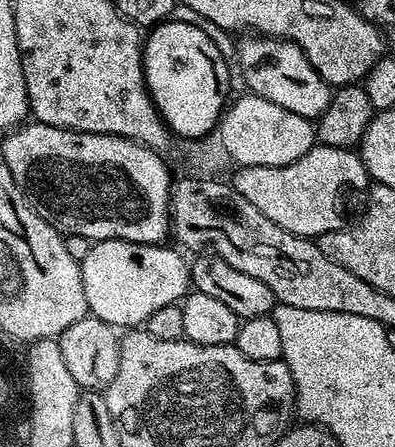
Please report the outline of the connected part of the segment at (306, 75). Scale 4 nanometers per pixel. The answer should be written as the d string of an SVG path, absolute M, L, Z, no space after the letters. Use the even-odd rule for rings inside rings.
M251 34L243 39L246 40L236 47L236 64L242 75L241 82L253 94L272 101L272 105L280 105L280 109L288 109L288 113L296 113L311 121L317 120L330 104L332 88L323 81L320 73L316 73L316 69L312 69L302 50L286 39L272 39L268 35Z

